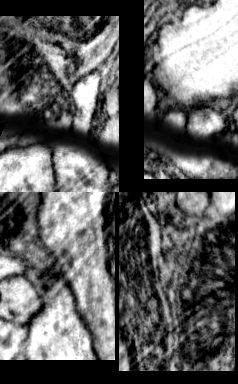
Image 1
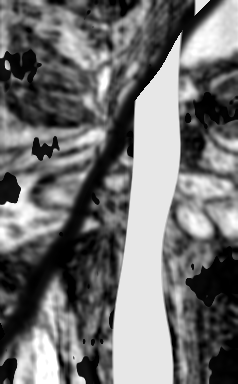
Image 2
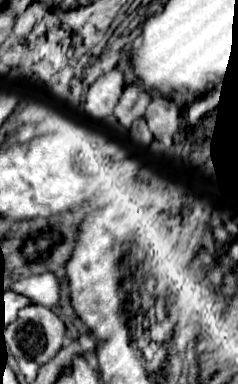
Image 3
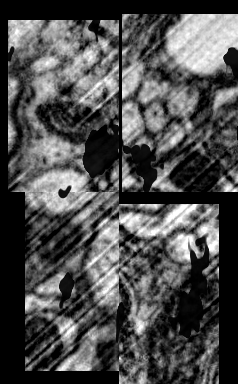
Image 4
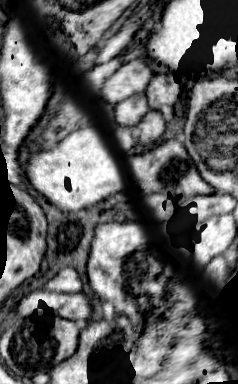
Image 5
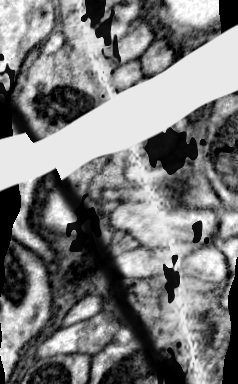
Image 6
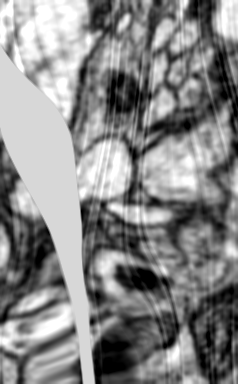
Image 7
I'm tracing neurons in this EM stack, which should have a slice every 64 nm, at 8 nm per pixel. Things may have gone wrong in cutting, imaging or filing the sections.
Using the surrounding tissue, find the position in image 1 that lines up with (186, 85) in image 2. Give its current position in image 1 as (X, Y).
(209, 112)

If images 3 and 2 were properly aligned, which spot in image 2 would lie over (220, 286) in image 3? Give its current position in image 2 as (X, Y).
(234, 316)

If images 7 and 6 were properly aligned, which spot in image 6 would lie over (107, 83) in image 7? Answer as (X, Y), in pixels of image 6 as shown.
(48, 96)

